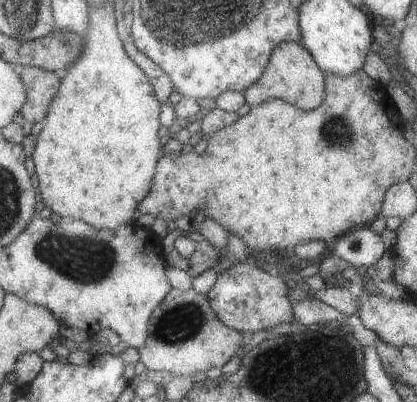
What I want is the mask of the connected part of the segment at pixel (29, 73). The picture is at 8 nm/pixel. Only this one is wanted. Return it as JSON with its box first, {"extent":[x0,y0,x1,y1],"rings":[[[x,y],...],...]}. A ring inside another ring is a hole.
{"extent":[21,65,62,124],"rings":[[[30,65],[24,67],[21,77],[29,91],[29,100],[26,101],[21,114],[31,124],[44,123],[45,118],[49,116],[53,100],[61,88],[62,79],[54,71]]]}

